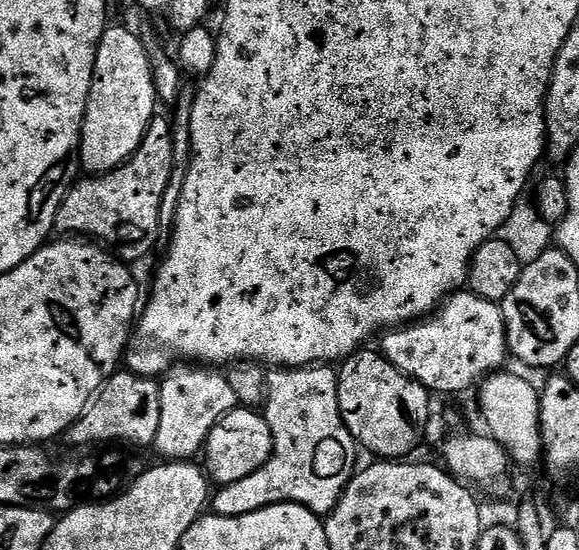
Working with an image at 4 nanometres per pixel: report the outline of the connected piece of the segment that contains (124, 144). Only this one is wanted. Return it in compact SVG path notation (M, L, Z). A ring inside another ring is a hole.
M108 26L103 29L103 36L95 51L95 65L91 89L87 99L87 109L83 115L83 135L79 137L78 163L83 164L84 173L102 174L119 168L141 146L145 130L157 114L157 97L155 83L151 73L151 60L147 56L147 47L137 38L137 34L129 34L121 26Z

